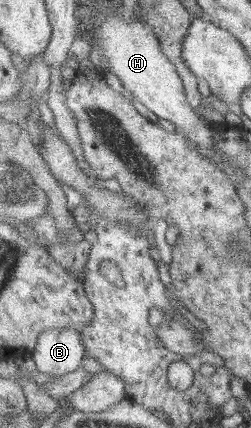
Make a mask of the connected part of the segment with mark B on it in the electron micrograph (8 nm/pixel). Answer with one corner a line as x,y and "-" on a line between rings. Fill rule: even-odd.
49,329
39,337
32,359
39,372
67,375
81,369
85,350
82,333
77,329

